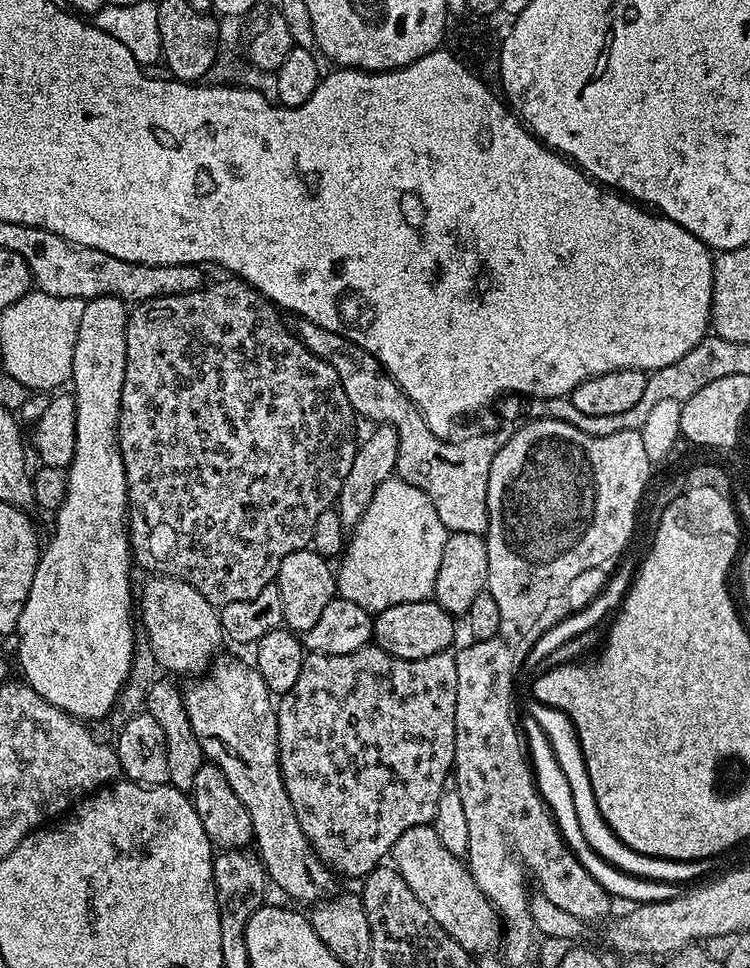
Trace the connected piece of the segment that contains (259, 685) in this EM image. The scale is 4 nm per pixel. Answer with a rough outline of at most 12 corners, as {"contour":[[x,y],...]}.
{"contour":[[217,655],[183,689],[205,757],[252,819],[267,879],[326,900],[338,876],[290,806],[274,697]]}

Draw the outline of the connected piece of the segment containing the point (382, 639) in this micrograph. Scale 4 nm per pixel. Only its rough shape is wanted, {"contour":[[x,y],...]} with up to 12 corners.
{"contour":[[429,598],[375,613],[375,647],[403,660],[449,651],[452,613]]}

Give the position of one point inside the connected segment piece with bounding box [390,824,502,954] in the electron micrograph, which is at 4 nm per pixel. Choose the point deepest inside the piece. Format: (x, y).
(442, 881)

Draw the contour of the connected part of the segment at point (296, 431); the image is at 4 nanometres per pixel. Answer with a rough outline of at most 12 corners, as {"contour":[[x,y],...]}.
{"contour":[[239,278],[128,313],[137,565],[246,602],[358,447]]}

